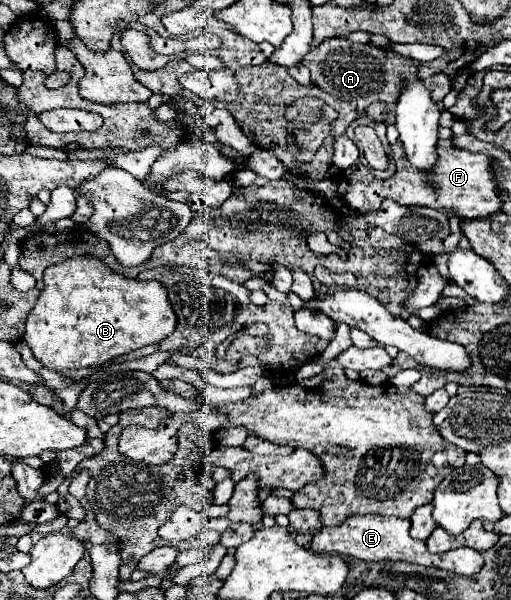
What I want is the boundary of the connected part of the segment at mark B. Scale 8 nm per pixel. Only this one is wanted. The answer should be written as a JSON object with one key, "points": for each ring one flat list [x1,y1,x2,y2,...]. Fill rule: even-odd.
{"points":[[73,258,71,262,61,262,51,266,43,276,45,288,41,290,35,306,31,308,27,322,25,322,25,336,23,340,33,350,33,356,43,364,47,370,65,372,65,370,79,370,87,366,97,366,117,356,129,354,137,348,147,344,157,344,165,336,175,330,177,318,173,314,173,306,167,300,165,288,159,282,147,280,129,280,107,266,101,266,95,258]]}

